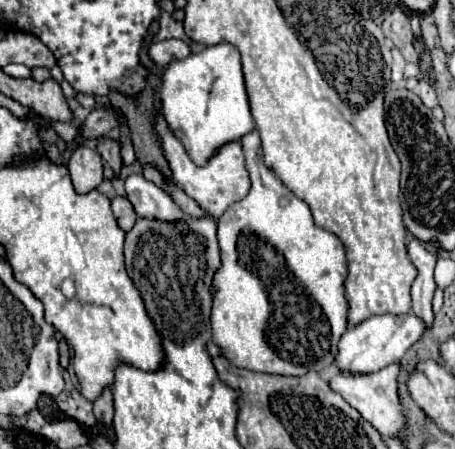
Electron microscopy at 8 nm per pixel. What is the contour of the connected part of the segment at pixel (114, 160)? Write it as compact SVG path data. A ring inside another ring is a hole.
M102 140L98 144L98 154L102 156L102 160L106 160L112 170L114 170L114 176L118 178L118 172L122 168L122 158L120 158L120 144L118 142L112 142L112 140Z

